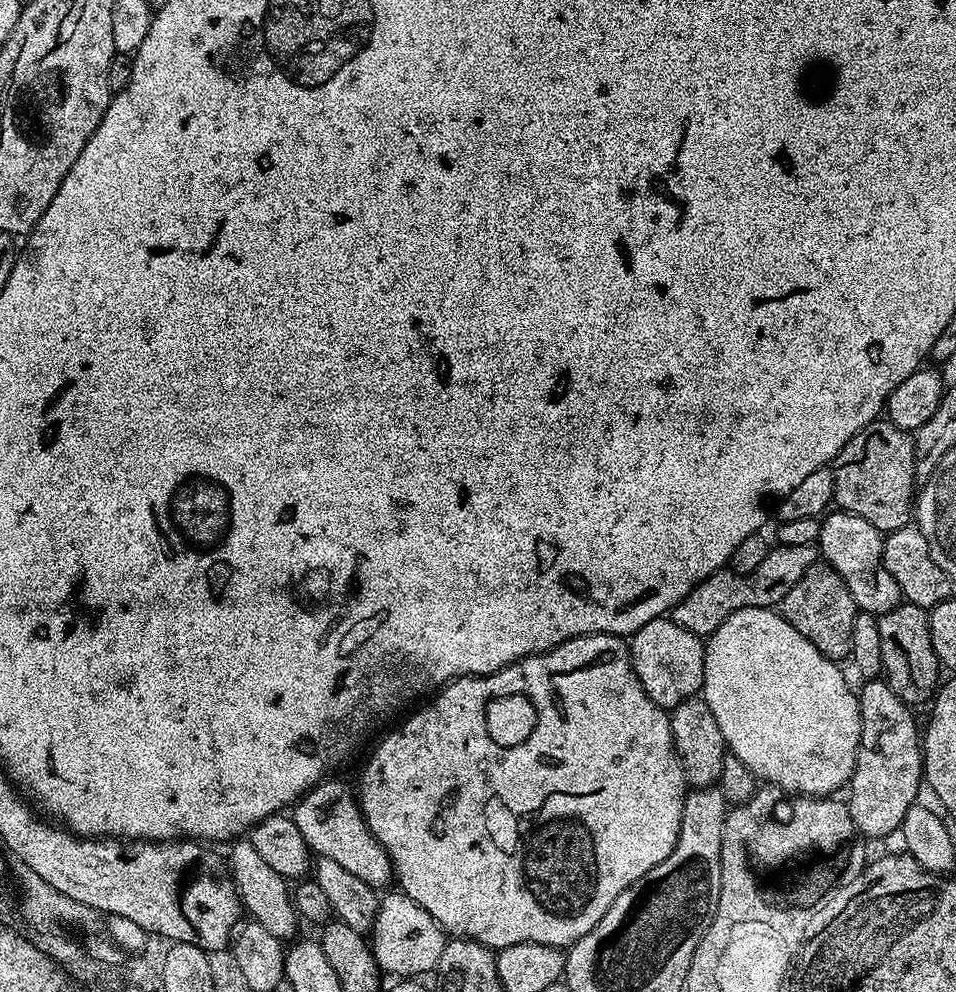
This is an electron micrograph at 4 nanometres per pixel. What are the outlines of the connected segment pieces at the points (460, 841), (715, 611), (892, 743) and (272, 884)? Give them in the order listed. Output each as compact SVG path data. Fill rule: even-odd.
M601 632L575 636L548 652L522 658L489 676L460 676L457 680L449 680L428 702L405 724L398 725L389 736L381 738L380 745L373 750L372 757L360 772L358 799L368 829L390 858L395 883L400 883L397 884L399 891L418 902L426 914L439 922L445 933L456 938L476 940L493 950L522 942L564 950L598 926L606 910L614 906L618 894L634 886L642 874L650 874L650 870L654 870L662 858L670 858L670 850L674 850L682 826L686 795L684 771L672 741L669 713L659 708L646 694L632 665L629 645L621 637ZM508 695L520 695L532 701L536 725L520 745L503 748L496 745L487 733L484 711L493 699Z
M815 543L769 547L766 558L762 558L762 563L750 570L750 574L721 570L698 582L698 586L694 586L694 590L690 590L690 594L686 594L686 598L682 598L682 602L672 608L670 619L698 637L710 637L714 630L718 630L718 626L722 626L722 622L726 622L726 618L730 618L730 614L738 610L775 609L782 602L782 598L786 598L786 594L794 590L794 582L798 582L798 578L802 578L802 574L806 574L806 570L810 570L810 566L820 559L820 549Z
M887 679L867 681L858 699L860 741L846 803L861 837L888 836L901 827L906 812L916 803L918 786L924 780L922 728L912 717L913 709L894 692Z
M237 838L231 841L227 848L228 868L232 871L236 892L240 895L245 910L252 915L249 917L258 926L270 930L270 934L277 936L281 942L287 941L287 936L295 937L298 917L296 906L292 902L289 881L285 877L279 876L274 870L270 870L270 866L266 866L266 861L259 856L258 850L254 850L251 839Z

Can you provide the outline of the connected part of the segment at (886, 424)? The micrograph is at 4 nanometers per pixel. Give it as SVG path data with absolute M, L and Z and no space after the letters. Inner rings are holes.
M887 418L871 420L862 431L854 434L854 438L850 438L850 442L846 442L846 446L842 446L830 467L834 478L832 498L837 509L854 514L858 518L866 518L866 522L870 522L870 526L874 526L882 534L909 527L914 516L914 497L918 492L916 446L911 435L895 428Z

